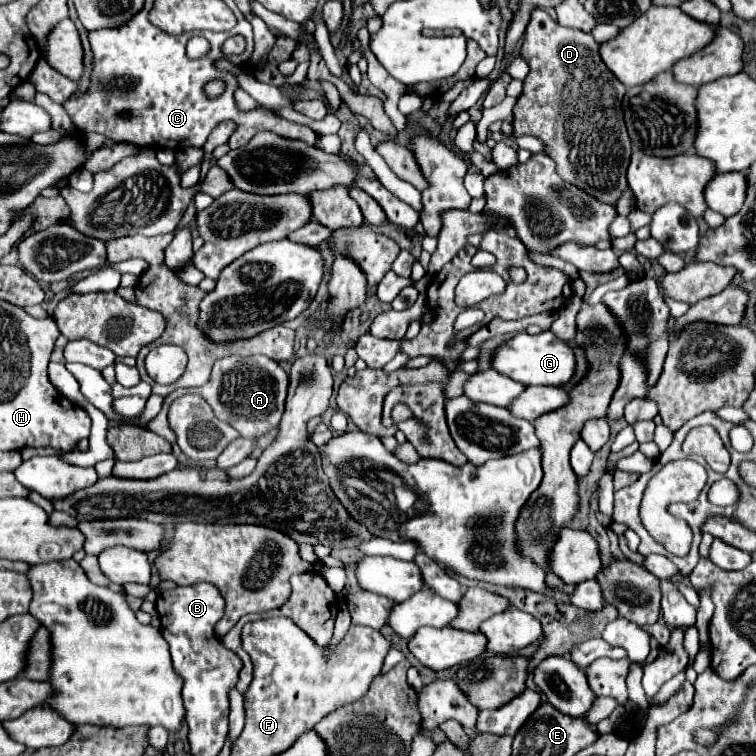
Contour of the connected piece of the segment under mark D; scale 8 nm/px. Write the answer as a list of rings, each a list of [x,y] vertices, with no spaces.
[[[542,8],[532,12],[520,48],[520,58],[528,62],[530,72],[524,80],[522,96],[514,104],[514,134],[540,138],[546,146],[544,152],[556,162],[556,170],[564,180],[578,186],[592,198],[616,206],[622,192],[628,188],[626,168],[630,162],[630,138],[622,116],[622,98],[626,88],[614,78],[612,72],[608,72],[598,48],[600,44],[592,38],[592,34],[560,26]]]

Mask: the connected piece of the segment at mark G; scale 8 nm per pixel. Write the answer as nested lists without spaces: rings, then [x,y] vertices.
[[[518,332],[514,338],[494,350],[492,368],[524,386],[560,386],[574,374],[574,352],[566,342],[550,332],[540,332],[536,336]]]

